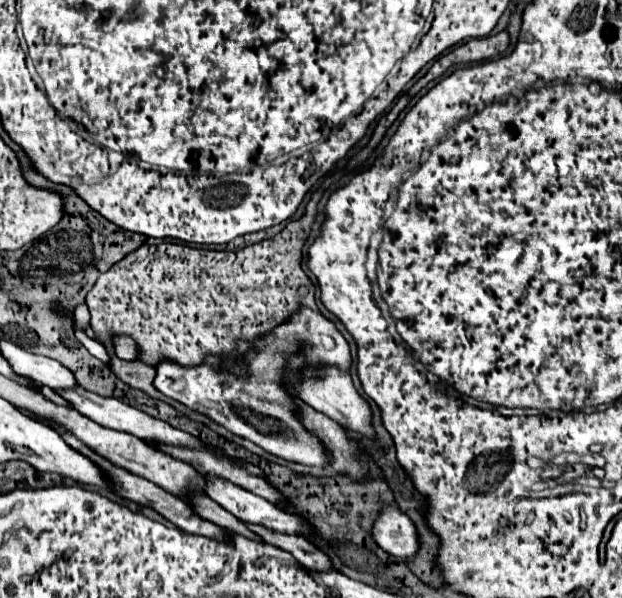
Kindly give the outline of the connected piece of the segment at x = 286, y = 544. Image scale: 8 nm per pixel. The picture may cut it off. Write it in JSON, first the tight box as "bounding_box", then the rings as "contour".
{"bounding_box":[248,524,336,572],"contour":[[[248,524],[250,530],[254,530],[256,534],[260,534],[260,538],[266,542],[266,544],[272,544],[272,546],[280,546],[282,550],[290,552],[302,566],[306,566],[308,570],[318,570],[318,572],[330,572],[330,570],[336,570],[334,568],[334,562],[332,558],[322,552],[320,548],[316,548],[312,542],[308,542],[306,538],[302,536],[290,536],[290,534],[278,534],[274,530],[268,530],[264,526],[254,526],[254,524]]]}

